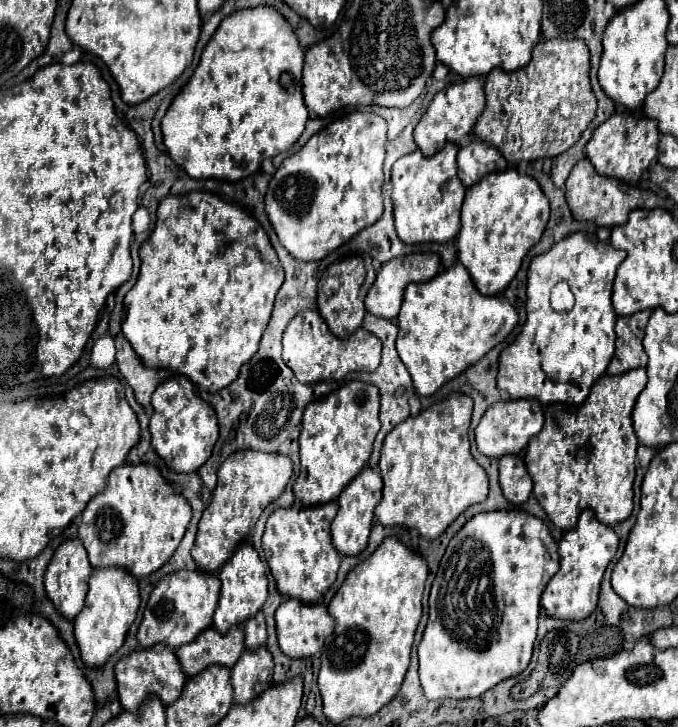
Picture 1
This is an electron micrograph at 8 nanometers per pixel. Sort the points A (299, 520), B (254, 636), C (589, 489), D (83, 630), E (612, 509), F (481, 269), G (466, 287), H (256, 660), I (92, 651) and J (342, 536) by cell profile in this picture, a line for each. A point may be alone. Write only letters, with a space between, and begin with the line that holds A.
A
B
C E
D I
F
G
H
J

